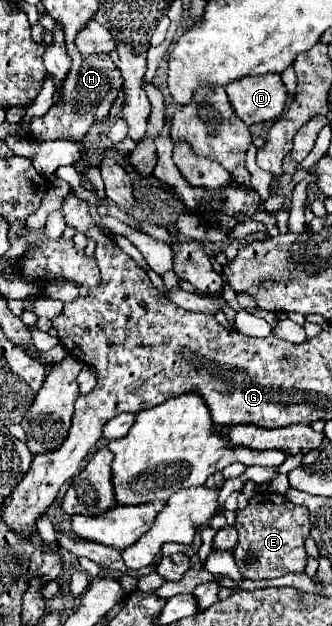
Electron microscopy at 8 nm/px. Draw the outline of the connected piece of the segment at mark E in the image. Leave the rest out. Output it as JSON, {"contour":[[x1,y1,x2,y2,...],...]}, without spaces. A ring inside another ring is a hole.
{"contour":[[255,493,249,499,249,505,237,511,235,529,239,533,237,549,233,549,235,563,245,579,275,579,287,573,303,573,307,567,305,539,311,533,309,511,305,507,291,503,285,495,279,493],[253,555,253,563,245,563]]}

